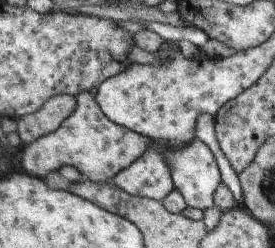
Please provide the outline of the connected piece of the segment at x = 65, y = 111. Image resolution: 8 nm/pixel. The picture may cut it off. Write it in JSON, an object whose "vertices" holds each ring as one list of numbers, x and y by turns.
{"vertices":[[59,95,47,101,43,108,27,117,18,119,18,133,25,145,31,145,41,137,61,128,78,107,78,98,73,95]]}

